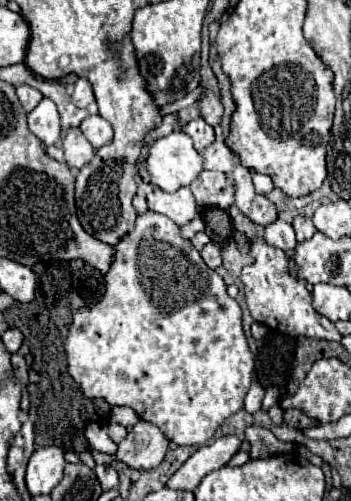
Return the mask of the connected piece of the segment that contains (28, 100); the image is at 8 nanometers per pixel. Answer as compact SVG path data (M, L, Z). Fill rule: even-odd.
M26 85L16 87L16 95L18 95L20 105L24 107L26 113L30 113L42 101L42 93L38 89L32 89L32 87L26 87Z

